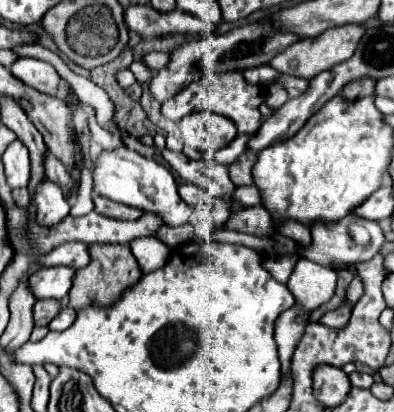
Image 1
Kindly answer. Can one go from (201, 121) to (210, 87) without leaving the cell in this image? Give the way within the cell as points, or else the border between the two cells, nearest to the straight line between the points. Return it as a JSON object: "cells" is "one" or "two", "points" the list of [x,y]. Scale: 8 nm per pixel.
{"cells":"two","points":[[184,118],[199,111],[215,112],[229,118],[236,125],[238,134]]}

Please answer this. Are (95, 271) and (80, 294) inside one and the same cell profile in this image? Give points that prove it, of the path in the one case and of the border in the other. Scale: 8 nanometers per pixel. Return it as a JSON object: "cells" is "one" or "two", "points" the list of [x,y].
{"cells":"one","points":[[88,283]]}

